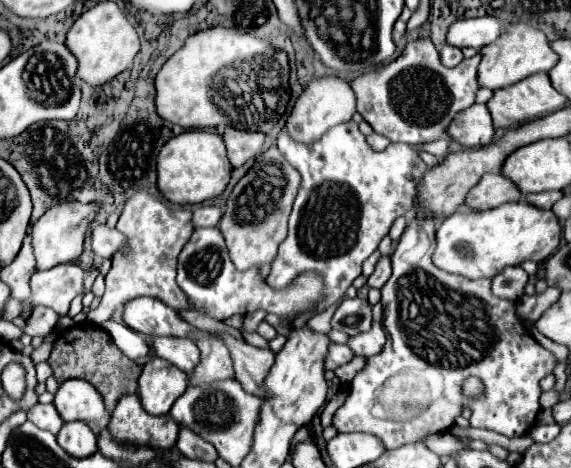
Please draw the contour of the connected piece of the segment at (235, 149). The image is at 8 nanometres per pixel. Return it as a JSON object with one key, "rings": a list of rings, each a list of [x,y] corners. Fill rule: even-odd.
{"rings":[[[226,128],[224,142],[228,148],[228,158],[234,168],[242,166],[246,160],[258,156],[264,146],[262,132],[240,132],[236,128]]]}

